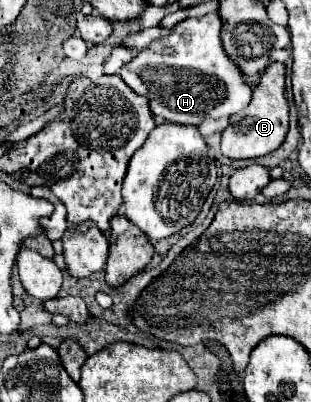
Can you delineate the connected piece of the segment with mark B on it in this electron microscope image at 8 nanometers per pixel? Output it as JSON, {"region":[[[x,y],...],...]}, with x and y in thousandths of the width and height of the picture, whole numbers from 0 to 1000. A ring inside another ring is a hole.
{"region":[[[871,154],[846,174],[833,209],[814,219],[807,254],[775,274],[775,294],[756,284],[736,294],[736,313],[711,333],[711,378],[730,393],[826,393],[891,373],[929,323],[929,259],[916,244],[916,164],[904,154]]]}

